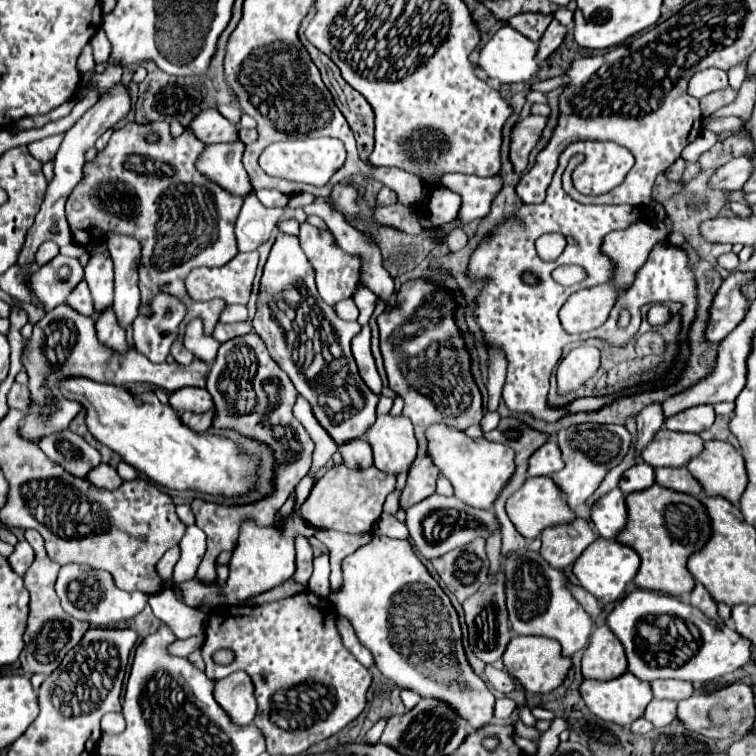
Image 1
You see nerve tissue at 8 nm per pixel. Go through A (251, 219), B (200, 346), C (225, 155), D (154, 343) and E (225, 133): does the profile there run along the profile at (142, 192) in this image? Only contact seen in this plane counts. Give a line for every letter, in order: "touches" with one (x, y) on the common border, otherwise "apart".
A: touches (234, 226)
B: touches (202, 325)
C: touches (212, 180)
D: touches (167, 294)
E: touches (195, 135)

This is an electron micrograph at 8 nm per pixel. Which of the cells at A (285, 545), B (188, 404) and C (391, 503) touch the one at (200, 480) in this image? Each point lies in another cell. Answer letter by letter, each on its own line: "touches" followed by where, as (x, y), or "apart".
A: apart
B: touches (173, 409)
C: apart

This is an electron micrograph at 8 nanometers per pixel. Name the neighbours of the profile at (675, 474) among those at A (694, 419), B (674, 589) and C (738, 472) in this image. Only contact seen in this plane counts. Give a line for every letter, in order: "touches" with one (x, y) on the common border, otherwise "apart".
A: apart
B: touches (677, 490)
C: touches (696, 479)

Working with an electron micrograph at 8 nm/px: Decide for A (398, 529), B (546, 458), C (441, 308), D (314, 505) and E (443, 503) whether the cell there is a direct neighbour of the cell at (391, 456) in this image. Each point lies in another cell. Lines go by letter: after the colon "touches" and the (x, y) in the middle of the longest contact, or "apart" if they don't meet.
A: apart
B: apart
C: touches (416, 439)
D: touches (383, 471)
E: apart

